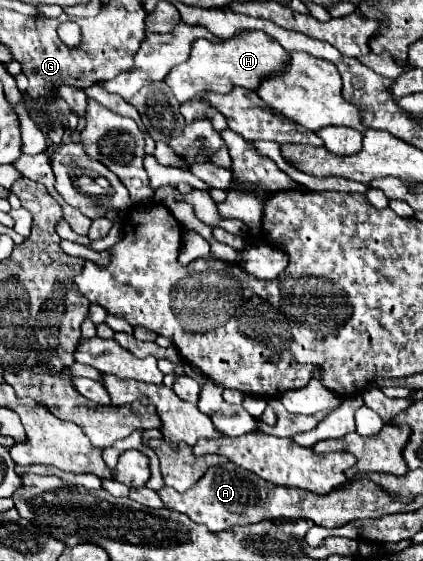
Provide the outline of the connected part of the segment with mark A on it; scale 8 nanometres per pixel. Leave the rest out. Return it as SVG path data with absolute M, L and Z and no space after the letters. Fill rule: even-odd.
M210 467L208 473L186 493L178 493L176 489L162 487L158 491L162 501L176 509L178 513L188 515L194 523L204 523L212 533L220 533L224 529L230 529L232 525L248 525L248 523L260 523L260 521L278 521L278 519L296 519L306 517L312 519L320 527L342 527L354 519L364 517L384 517L392 513L400 513L406 509L404 501L392 501L384 489L380 489L374 481L362 479L352 481L350 487L332 491L328 495L316 495L304 489L294 487L278 487L272 485L260 477L254 477L252 473L244 473L240 469L228 469L228 467Z

